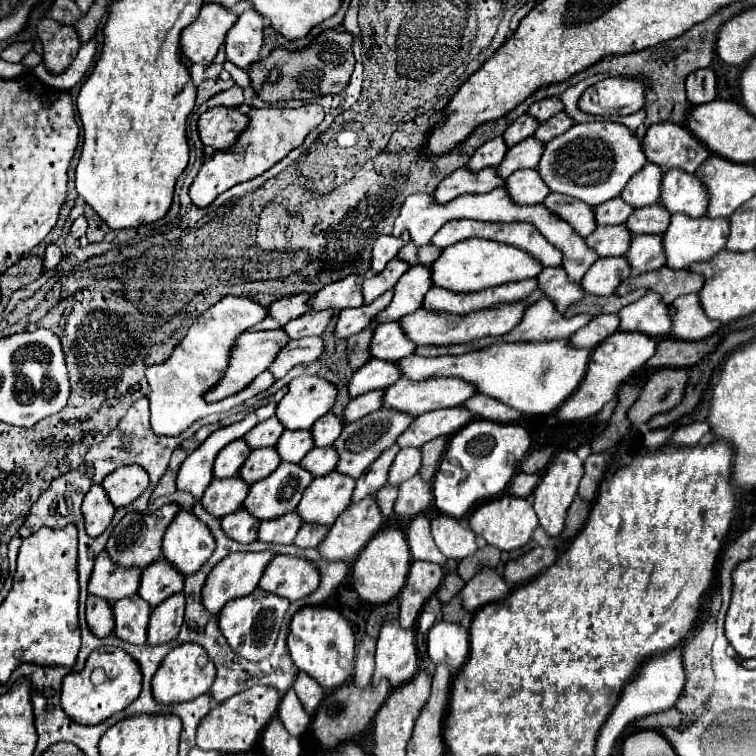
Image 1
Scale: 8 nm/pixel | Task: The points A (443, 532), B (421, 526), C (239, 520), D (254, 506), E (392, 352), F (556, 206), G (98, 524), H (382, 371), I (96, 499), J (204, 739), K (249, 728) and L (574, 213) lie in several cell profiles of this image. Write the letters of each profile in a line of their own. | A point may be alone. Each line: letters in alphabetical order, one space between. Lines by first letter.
A
B
C
D
E
F L
G I
H
J K

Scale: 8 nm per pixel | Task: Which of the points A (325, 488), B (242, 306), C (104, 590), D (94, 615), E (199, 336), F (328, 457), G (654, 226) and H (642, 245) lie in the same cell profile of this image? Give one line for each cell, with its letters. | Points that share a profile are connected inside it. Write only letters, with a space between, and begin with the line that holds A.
A
B E
C
D
F
G
H

